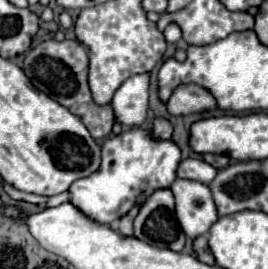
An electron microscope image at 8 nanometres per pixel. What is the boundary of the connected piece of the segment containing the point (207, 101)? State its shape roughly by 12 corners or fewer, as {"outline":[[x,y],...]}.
{"outline":[[195,83],[179,85],[167,101],[171,115],[215,109],[207,89]]}

